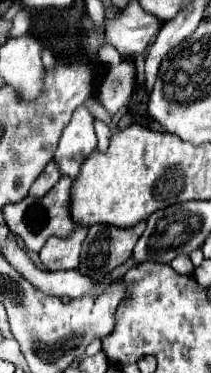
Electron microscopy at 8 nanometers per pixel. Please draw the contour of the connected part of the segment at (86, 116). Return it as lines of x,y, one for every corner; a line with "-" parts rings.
86,105
78,107
72,115
72,121
64,127
60,137
54,161
60,169
60,175
76,177
86,155
96,149
96,133
94,133
94,115

